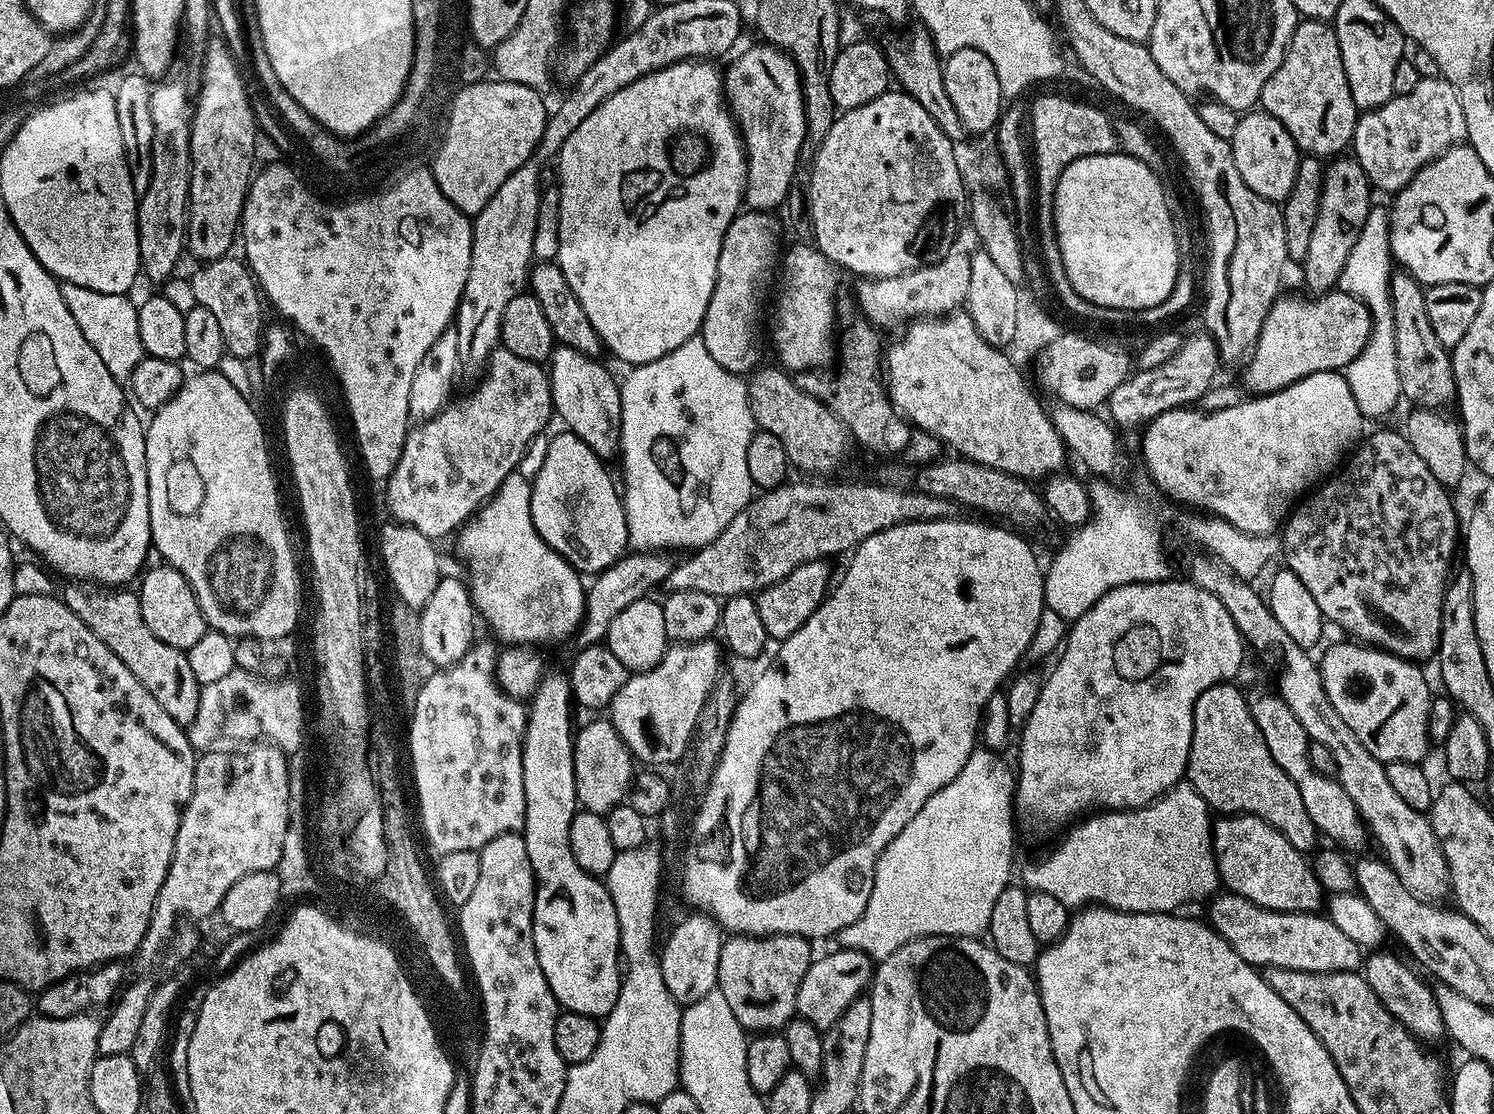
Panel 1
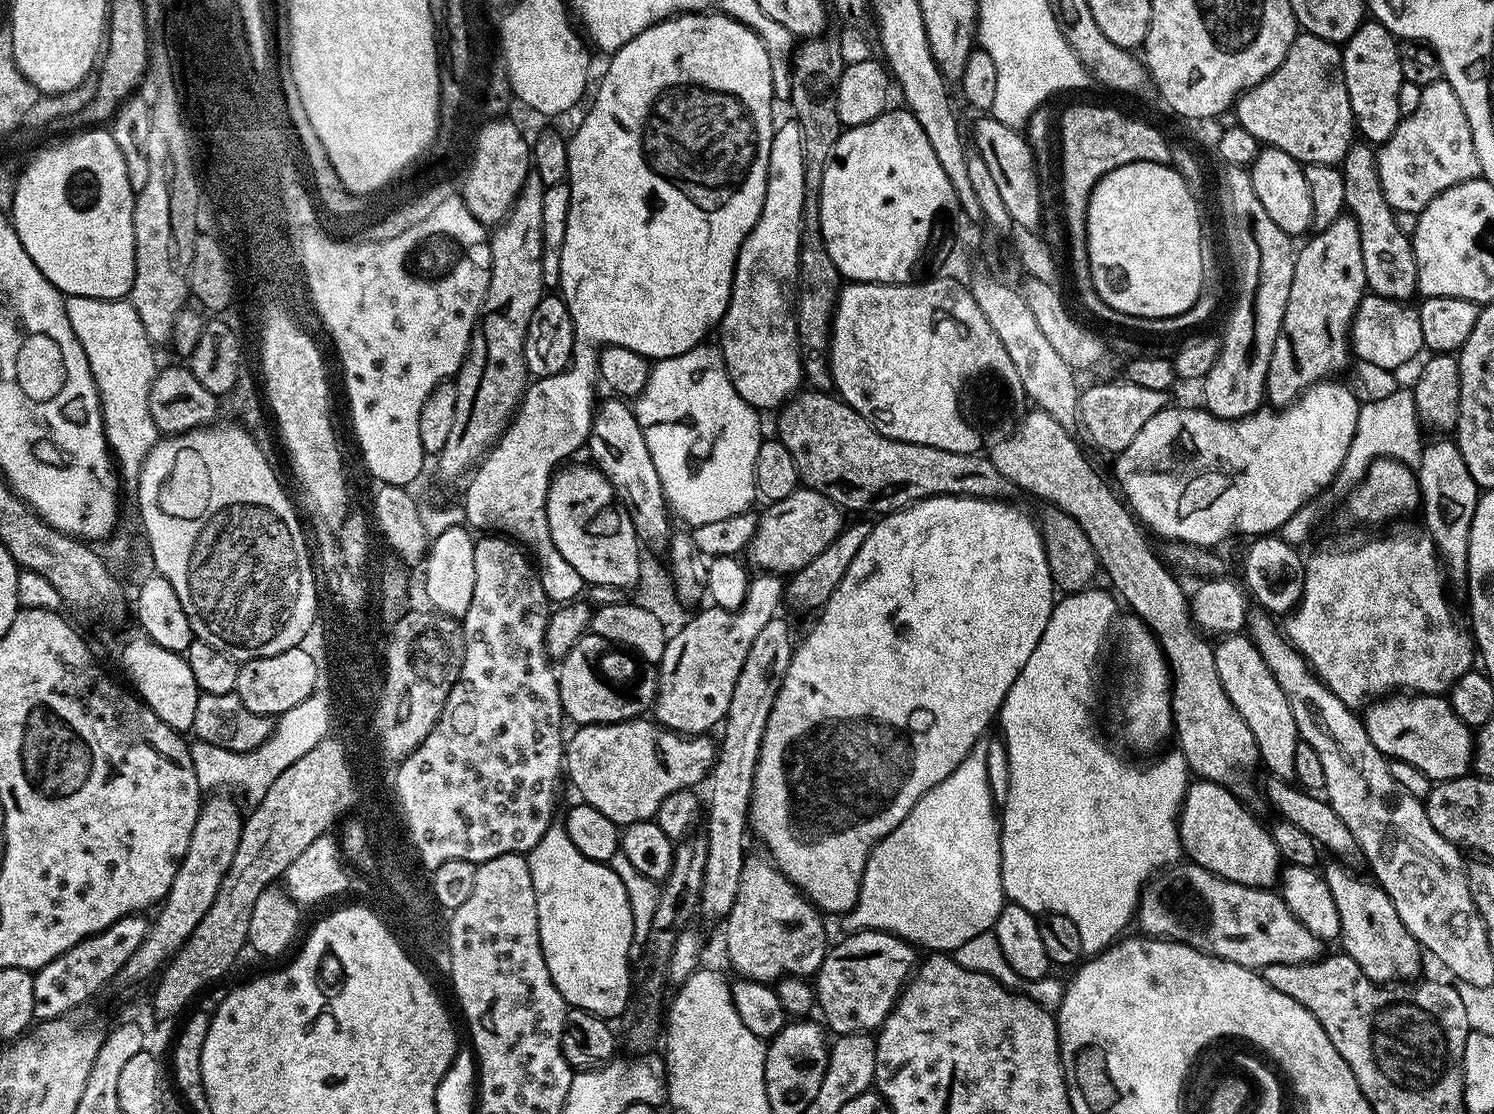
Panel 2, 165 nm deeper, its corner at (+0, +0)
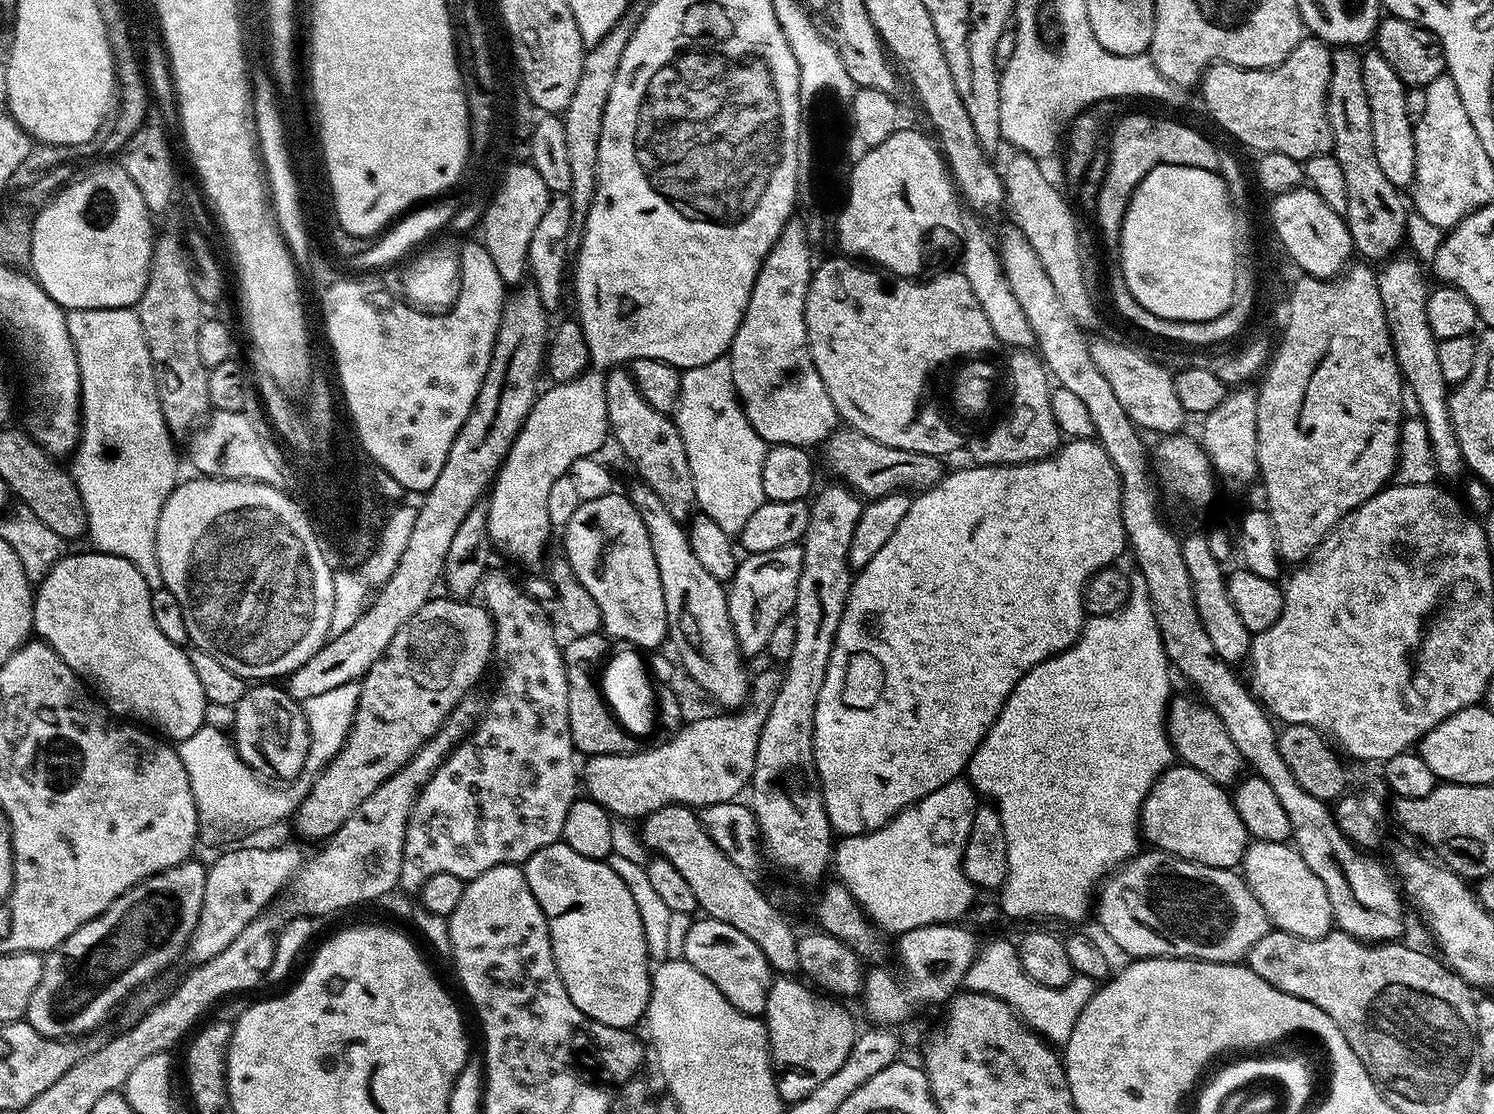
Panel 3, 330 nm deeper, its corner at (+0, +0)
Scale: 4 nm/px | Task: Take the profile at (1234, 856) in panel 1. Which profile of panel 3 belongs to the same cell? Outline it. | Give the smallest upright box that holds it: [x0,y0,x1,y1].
[1140,763,1250,869]

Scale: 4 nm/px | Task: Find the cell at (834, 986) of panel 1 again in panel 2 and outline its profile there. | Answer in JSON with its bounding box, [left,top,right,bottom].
[814,932,918,1036]

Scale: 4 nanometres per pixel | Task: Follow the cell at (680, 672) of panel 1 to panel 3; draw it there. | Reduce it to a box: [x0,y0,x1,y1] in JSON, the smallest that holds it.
[727,544,803,657]

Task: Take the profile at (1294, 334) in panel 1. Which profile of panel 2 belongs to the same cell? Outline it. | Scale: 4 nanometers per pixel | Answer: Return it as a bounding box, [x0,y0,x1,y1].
[1350,292,1423,372]

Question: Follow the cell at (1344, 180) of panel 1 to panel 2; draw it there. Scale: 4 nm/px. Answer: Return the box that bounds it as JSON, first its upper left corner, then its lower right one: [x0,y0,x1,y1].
[1266,215,1368,409]

